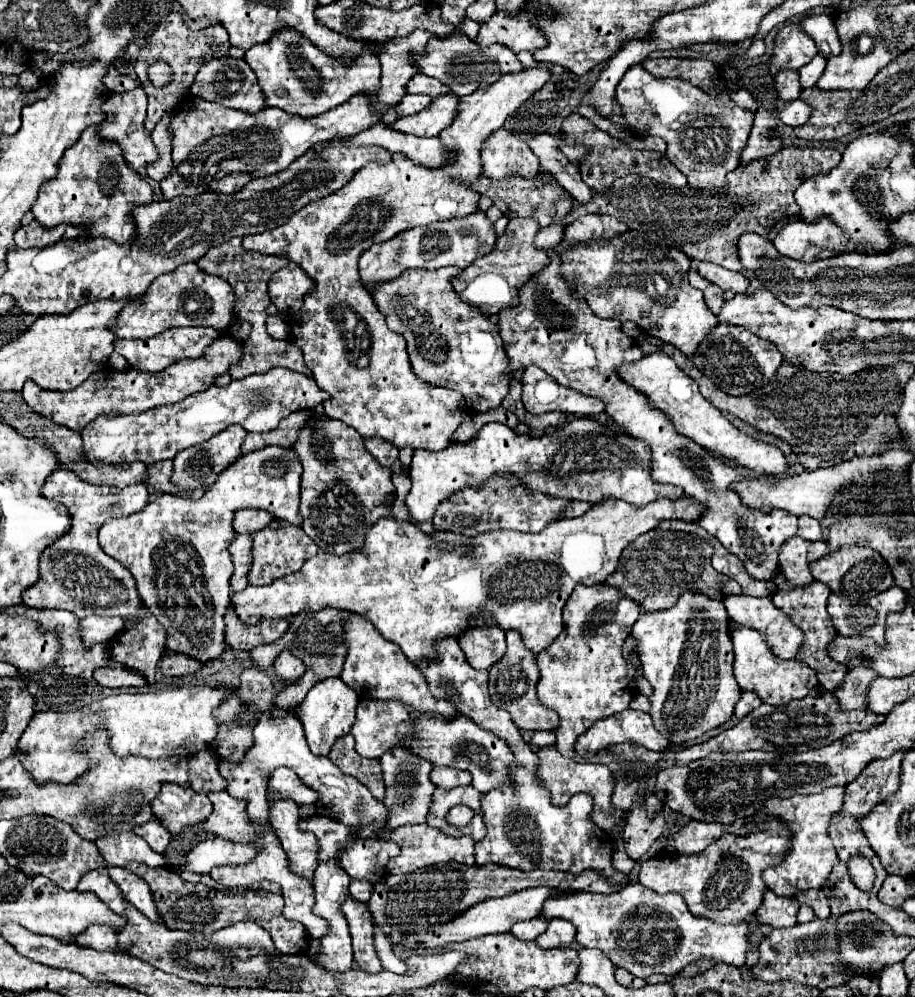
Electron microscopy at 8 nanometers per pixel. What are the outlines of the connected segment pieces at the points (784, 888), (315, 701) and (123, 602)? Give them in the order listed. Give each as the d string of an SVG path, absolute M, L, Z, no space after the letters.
M833 786L833 788L827 788L827 790L823 790L819 794L811 794L811 796L767 800L767 804L761 808L761 812L757 812L755 820L759 816L775 814L775 816L783 818L785 822L789 822L789 826L793 828L793 840L791 840L787 858L777 868L769 868L763 872L763 880L769 890L773 890L779 896L797 896L799 892L807 892L811 888L817 888L817 890L823 888L825 880L831 874L831 868L839 860L827 828L829 828L831 816L841 810L843 796L845 796L843 788Z
M329 678L329 680L317 682L309 690L309 694L299 706L299 720L303 724L305 738L313 754L328 756L335 740L351 730L353 720L355 720L357 702L359 702L357 692L353 692L353 688L343 684L341 678Z
M59 464L57 470L45 480L43 494L67 506L71 514L71 530L61 536L55 544L45 548L39 564L39 580L33 584L25 596L23 604L29 608L63 608L73 612L77 618L85 616L119 616L125 620L139 620L143 612L143 602L137 592L137 582L125 566L107 556L99 542L97 532L101 524L109 518L131 516L141 512L149 502L149 492L145 484L135 484L127 488L111 488L83 482L71 468Z

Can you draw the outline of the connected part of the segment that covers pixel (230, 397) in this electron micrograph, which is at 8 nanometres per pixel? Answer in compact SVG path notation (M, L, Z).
M273 368L265 374L231 380L227 386L209 386L177 404L157 406L149 412L119 418L99 416L81 432L83 450L89 462L131 464L141 460L145 464L155 464L159 460L175 458L177 452L209 440L229 424L241 424L247 432L267 432L273 430L281 418L299 410L313 410L327 398L329 394L321 390L311 376Z

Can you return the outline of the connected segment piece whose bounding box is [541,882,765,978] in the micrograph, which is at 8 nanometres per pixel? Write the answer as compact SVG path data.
M631 882L621 892L613 894L591 894L591 892L577 892L573 896L557 896L545 902L541 912L545 918L567 918L577 928L577 944L583 948L599 948L615 968L625 968L633 976L649 978L653 974L675 976L687 964L693 964L701 958L725 962L735 968L743 968L747 964L749 948L757 948L765 940L763 924L753 916L743 920L741 924L717 924L705 916L695 916L689 912L685 900L679 894L655 894L653 890L641 886L639 882Z

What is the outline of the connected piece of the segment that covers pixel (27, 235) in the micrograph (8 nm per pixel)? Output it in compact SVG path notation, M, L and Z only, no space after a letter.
M35 220L27 226L21 226L15 232L15 244L19 248L45 248L59 240L73 240L73 238L77 238L77 228L61 226L45 232L45 228L41 228L41 224L37 224Z

